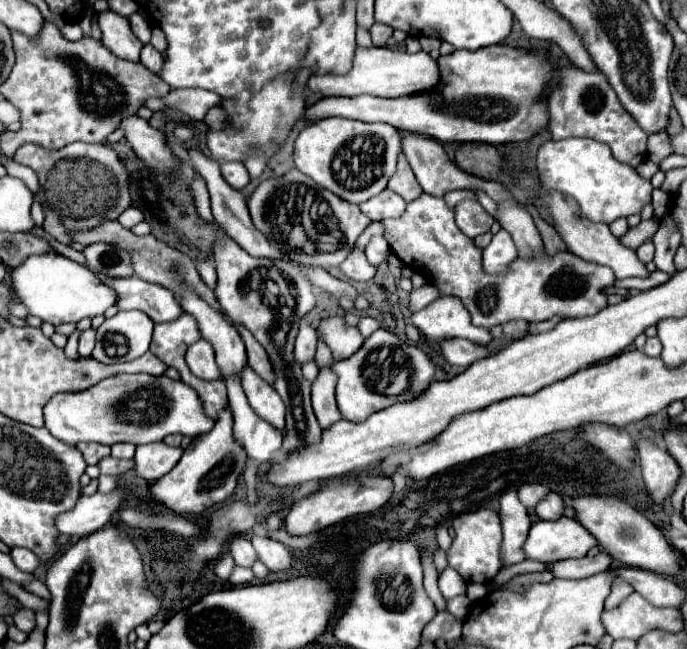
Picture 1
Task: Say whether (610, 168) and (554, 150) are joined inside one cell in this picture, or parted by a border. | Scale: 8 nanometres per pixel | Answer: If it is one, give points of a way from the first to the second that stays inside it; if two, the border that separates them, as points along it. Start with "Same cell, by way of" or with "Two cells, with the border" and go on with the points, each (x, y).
Same cell, by way of (603, 163), (582, 169)

